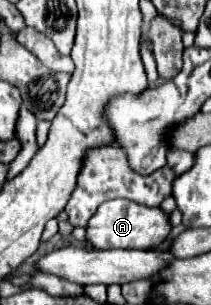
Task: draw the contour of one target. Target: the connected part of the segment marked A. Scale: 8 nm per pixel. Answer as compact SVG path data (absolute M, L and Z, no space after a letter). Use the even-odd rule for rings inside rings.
M108 200L88 220L86 244L92 248L100 248L100 250L110 250L110 248L148 250L160 244L168 236L170 230L172 228L168 224L168 214L164 214L160 208L148 208L136 202L128 202L128 200Z

